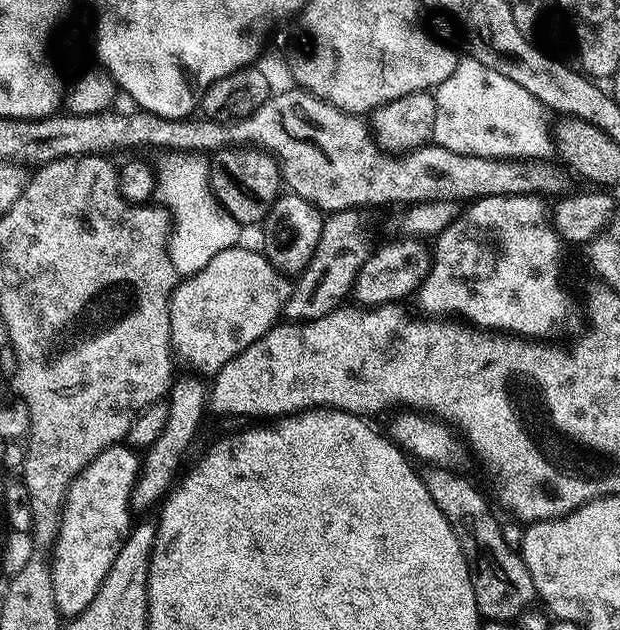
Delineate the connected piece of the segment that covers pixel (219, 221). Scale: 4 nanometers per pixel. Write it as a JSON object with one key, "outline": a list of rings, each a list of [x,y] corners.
{"outline":[[[171,152],[157,166],[157,198],[171,212],[171,259],[176,275],[196,274],[217,252],[240,245],[238,220],[219,205],[211,193],[209,162],[206,157],[190,152]]]}

